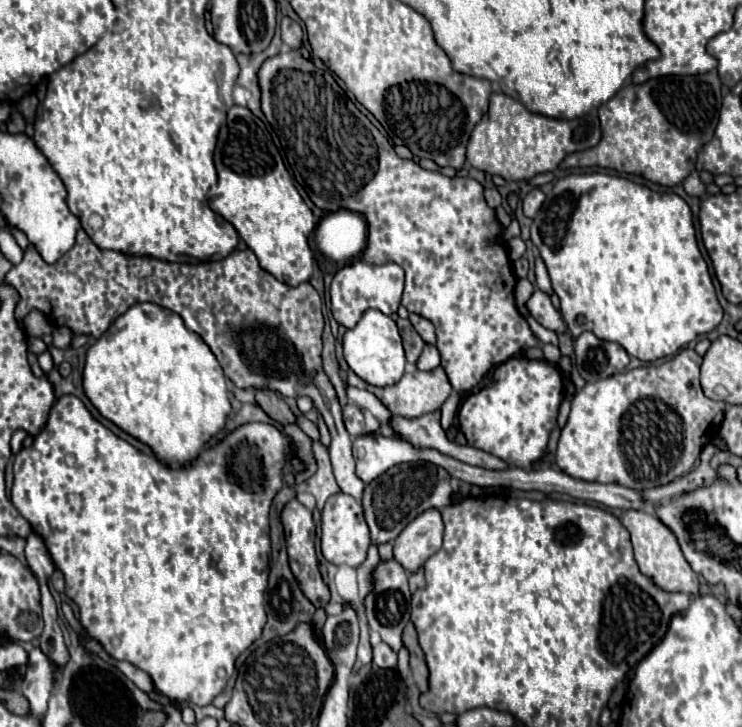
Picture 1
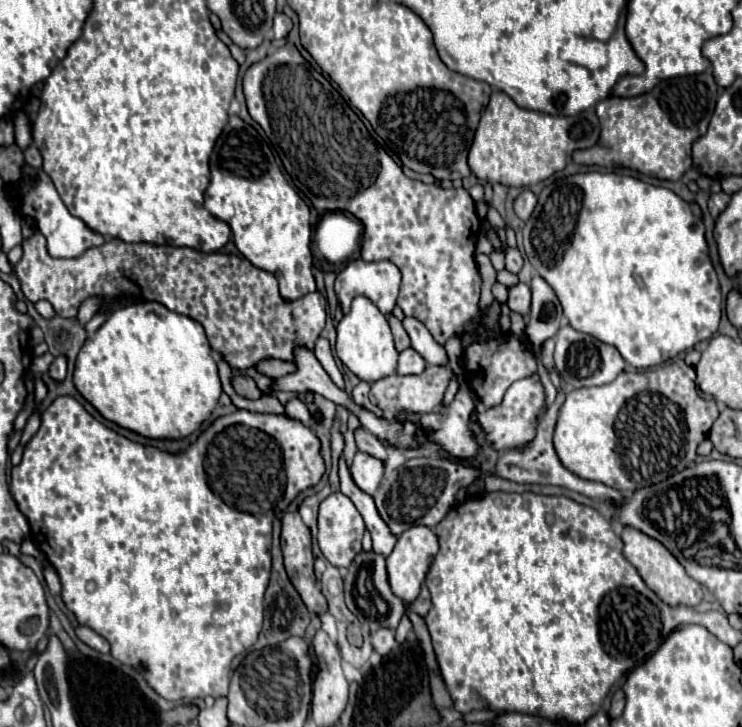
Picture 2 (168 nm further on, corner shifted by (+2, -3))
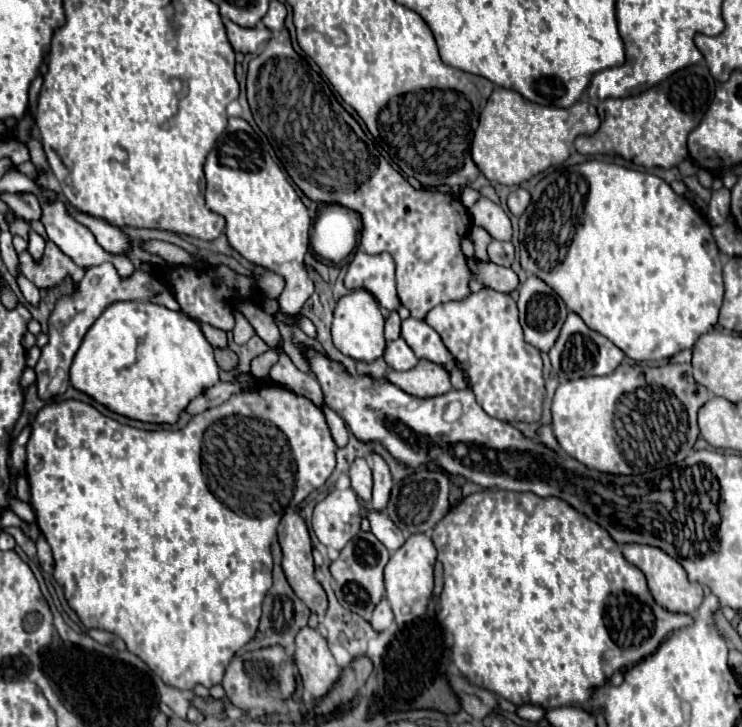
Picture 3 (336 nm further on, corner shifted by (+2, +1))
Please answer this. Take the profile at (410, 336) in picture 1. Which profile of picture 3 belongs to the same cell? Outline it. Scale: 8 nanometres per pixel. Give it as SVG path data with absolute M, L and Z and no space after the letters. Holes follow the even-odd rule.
M390 312L390 318L386 320L386 330L384 330L384 338L387 342L400 338L400 316L398 312Z

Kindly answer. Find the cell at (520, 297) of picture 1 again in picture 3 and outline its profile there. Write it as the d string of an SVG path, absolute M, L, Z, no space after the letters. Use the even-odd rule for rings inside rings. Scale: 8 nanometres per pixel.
M472 226L470 228L470 232L466 234L466 238L470 238L472 240L472 244L474 244L474 256L478 258L478 260L488 260L488 254L486 254L486 246L488 246L488 242L492 240L490 236L488 236L488 232L486 230L480 230L480 226Z

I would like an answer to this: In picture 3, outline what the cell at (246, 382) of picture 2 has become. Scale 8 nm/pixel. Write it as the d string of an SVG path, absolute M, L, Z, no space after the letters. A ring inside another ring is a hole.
M228 346L226 348L214 348L214 356L216 356L216 362L222 370L234 370L238 364L236 354Z

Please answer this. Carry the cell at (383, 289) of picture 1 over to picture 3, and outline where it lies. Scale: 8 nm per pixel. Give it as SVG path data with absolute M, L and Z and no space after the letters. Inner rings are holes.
M358 248L348 266L344 284L350 290L368 290L386 310L398 310L400 300L396 296L394 268L394 260L388 252L366 254Z

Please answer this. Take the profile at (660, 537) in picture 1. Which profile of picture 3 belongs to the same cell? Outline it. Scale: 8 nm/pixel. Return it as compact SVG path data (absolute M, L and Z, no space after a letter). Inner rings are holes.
M622 546L622 554L630 564L634 564L636 568L642 570L642 574L648 580L648 588L650 588L652 598L664 610L682 612L682 614L694 614L696 612L696 608L700 606L700 602L704 598L704 590L700 584L694 584L686 578L684 568L674 558L670 558L662 550L656 550L654 546Z

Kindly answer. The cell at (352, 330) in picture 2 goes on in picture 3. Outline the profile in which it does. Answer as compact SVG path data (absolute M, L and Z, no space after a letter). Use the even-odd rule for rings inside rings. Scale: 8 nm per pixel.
M352 290L350 294L342 296L334 308L334 322L332 322L332 340L334 346L354 360L372 362L384 354L384 316L368 290Z

